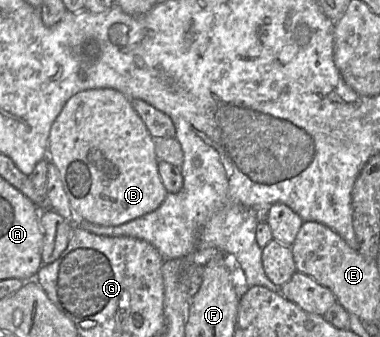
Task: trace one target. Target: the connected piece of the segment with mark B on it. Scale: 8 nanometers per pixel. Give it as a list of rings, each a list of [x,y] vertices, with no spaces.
[[[90,89],[73,95],[51,126],[48,161],[57,168],[78,220],[120,226],[158,209],[167,190],[158,173],[155,139],[121,92]]]

